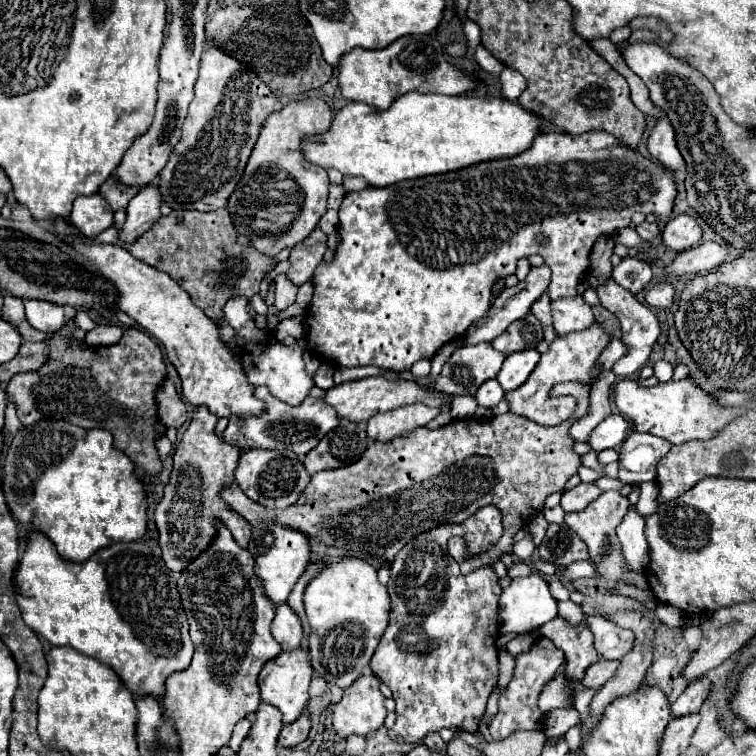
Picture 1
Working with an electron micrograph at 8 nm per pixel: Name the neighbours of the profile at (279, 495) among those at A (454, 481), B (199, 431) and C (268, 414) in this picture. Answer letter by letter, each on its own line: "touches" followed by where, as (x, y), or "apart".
A: touches (268, 506)
B: touches (235, 467)
C: touches (276, 450)

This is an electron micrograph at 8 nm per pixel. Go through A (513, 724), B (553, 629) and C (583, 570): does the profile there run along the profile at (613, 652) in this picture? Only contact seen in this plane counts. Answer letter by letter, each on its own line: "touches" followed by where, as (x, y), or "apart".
A: apart
B: touches (593, 637)
C: apart

